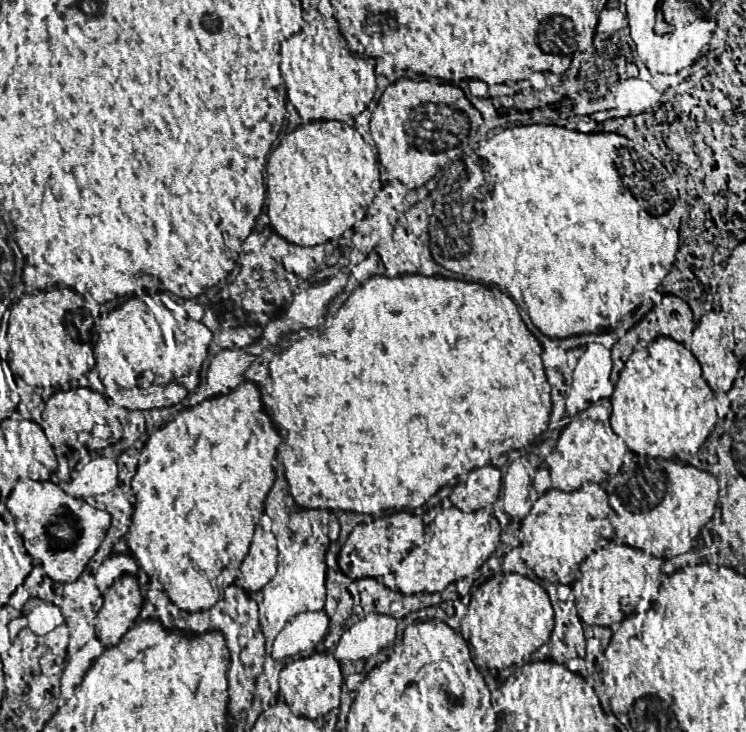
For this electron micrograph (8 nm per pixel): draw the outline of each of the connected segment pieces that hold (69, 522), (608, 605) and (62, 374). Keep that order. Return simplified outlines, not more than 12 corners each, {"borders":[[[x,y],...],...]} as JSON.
{"borders":[[[18,480],[2,518],[48,578],[72,584],[108,514]],[[610,540],[572,584],[578,618],[646,612],[662,560]],[[52,288],[10,308],[8,364],[30,386],[94,366],[83,298]]]}

